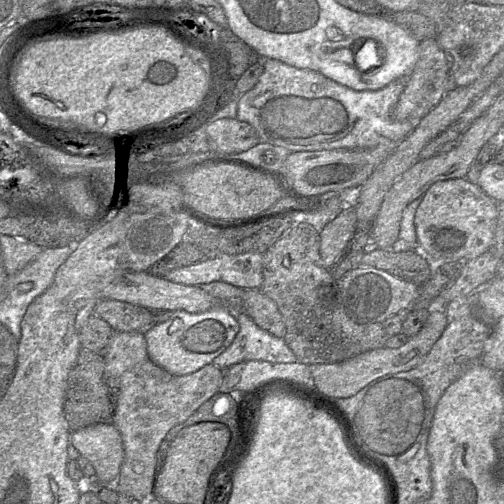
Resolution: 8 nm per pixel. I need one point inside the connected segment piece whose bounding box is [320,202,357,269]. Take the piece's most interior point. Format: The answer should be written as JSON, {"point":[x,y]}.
{"point":[334,237]}

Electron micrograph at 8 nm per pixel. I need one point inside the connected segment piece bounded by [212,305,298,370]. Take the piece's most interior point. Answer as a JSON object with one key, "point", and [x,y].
{"point":[251,342]}

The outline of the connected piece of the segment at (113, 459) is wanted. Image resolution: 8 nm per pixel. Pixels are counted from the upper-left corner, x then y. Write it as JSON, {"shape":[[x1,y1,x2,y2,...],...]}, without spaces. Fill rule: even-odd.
{"shape":[[94,424,70,433,70,441,95,468,95,479,104,487,114,487,123,463,120,432,113,424]]}

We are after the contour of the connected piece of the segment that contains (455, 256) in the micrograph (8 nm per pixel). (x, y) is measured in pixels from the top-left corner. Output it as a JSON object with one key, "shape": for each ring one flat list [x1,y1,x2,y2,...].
{"shape":[[466,178,438,181,424,193,415,213,419,250,433,263,468,261,492,250,497,202]]}

